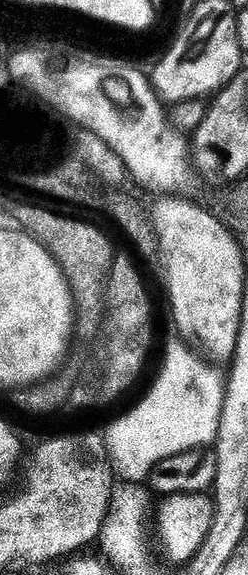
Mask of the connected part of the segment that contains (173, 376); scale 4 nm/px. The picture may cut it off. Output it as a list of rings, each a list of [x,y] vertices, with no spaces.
[[[170,344],[164,355],[164,368],[148,396],[103,432],[115,474],[121,480],[143,484],[154,467],[167,458],[211,448],[220,438],[225,394],[223,374],[220,376],[210,364],[203,363],[186,344]]]

